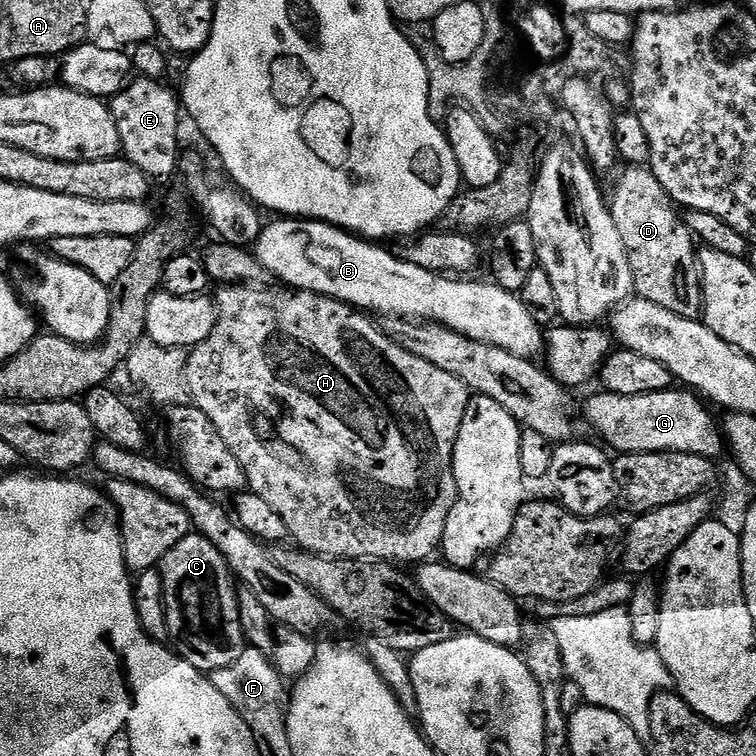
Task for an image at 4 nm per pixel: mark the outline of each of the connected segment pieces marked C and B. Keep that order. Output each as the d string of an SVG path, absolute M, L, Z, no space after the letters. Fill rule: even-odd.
M189 534L165 554L158 571L164 587L164 613L172 651L205 674L230 666L246 641L238 622L239 597L234 590L231 568L221 552L205 536ZM220 614L228 620L224 632L220 629Z
M276 218L273 224L265 223L260 230L260 237L256 239L254 245L254 255L256 261L264 267L265 273L269 277L277 276L281 285L287 286L292 290L299 290L301 292L313 292L319 296L328 296L332 300L340 300L344 304L350 304L357 310L363 310L365 313L373 314L372 312L380 312L381 317L385 316L402 316L405 320L418 320L421 322L431 322L434 324L441 324L450 330L454 330L458 334L462 334L471 340L477 340L483 344L490 346L498 346L502 350L506 350L515 356L522 356L525 358L536 358L541 355L544 348L545 333L542 331L541 325L537 324L536 319L533 318L528 307L520 300L519 295L514 292L507 292L502 290L494 282L487 282L488 284L471 284L471 279L468 278L449 278L447 275L431 272L422 266L414 266L414 262L406 262L399 255L394 256L387 252L387 247L381 246L376 242L369 242L351 232L345 232L342 228L336 228L333 224L323 224L320 220L301 220L299 218Z

